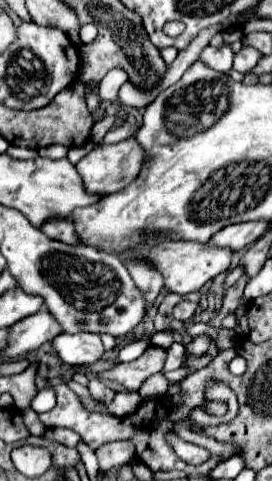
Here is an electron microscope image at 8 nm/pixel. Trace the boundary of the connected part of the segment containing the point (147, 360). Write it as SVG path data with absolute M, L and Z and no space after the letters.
M148 346L140 358L128 364L116 364L104 372L104 378L122 384L130 392L138 392L144 380L162 370L166 362L166 350L160 346Z

